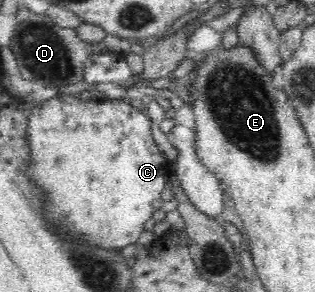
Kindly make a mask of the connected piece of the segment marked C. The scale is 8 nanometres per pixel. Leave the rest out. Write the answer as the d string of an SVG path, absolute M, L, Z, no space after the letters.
M59 94L39 106L33 108L31 118L29 118L29 128L27 128L27 140L29 140L29 150L31 150L31 168L29 168L29 178L33 182L33 186L39 186L39 190L45 194L45 218L49 220L49 224L59 226L59 230L63 234L71 234L81 238L87 244L105 248L105 250L123 250L125 246L137 244L139 236L145 230L145 222L149 220L153 214L153 210L161 208L162 198L161 192L169 185L169 177L171 176L171 166L169 161L165 159L164 152L161 147L155 143L151 134L151 120L146 111L135 109L131 104L124 100L123 102L113 101L110 99L80 100L75 95Z

